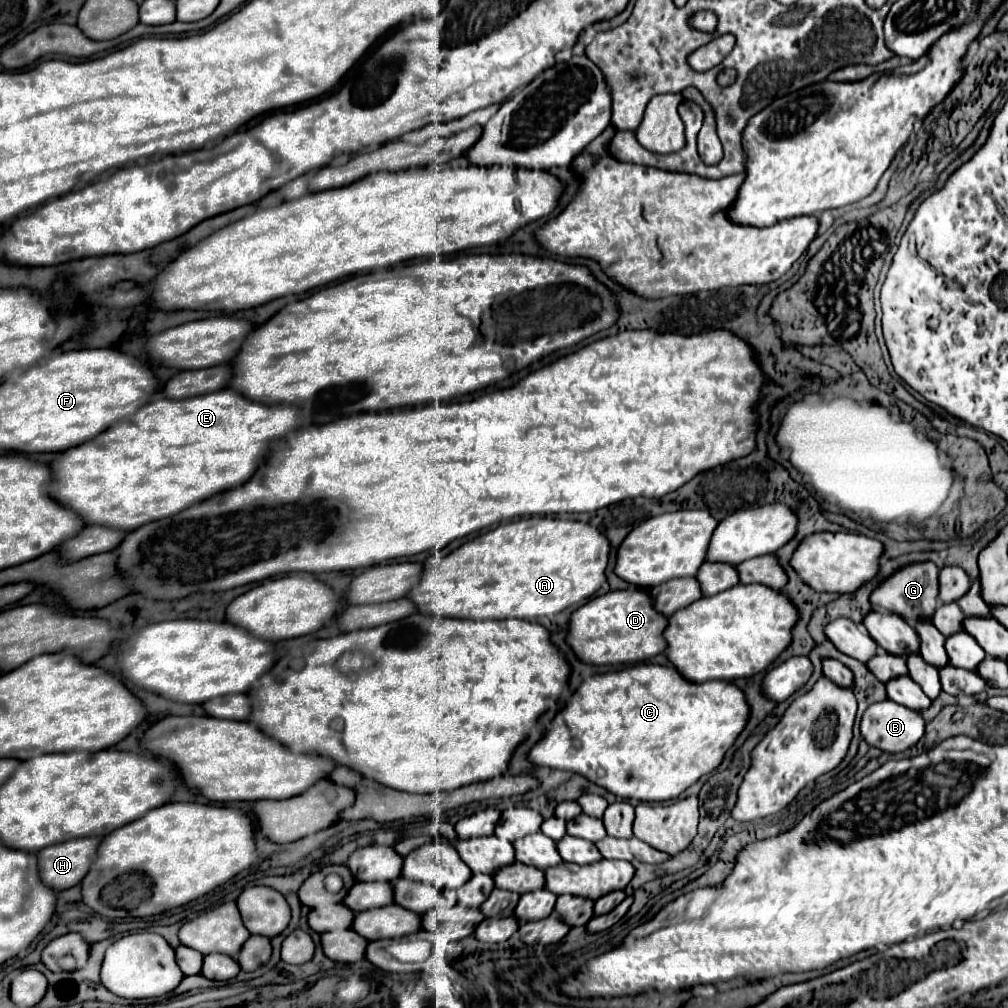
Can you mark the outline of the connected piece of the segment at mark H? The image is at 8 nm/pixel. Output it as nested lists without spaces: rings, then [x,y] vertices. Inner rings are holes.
[[[102,837],[70,839],[38,851],[40,881],[54,891],[78,885],[88,873],[100,841]]]

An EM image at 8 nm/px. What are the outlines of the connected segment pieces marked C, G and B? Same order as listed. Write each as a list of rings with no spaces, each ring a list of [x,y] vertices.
[[[634,665],[582,681],[564,709],[550,719],[544,737],[528,751],[528,759],[534,765],[578,773],[624,799],[662,803],[676,799],[702,775],[716,771],[746,721],[748,705],[736,685],[728,681],[692,683],[674,667]]]
[[[932,561],[912,563],[912,565],[906,565],[898,571],[894,571],[870,593],[872,609],[898,613],[910,625],[914,625],[918,621],[918,617],[932,617],[936,611],[936,603],[938,603],[936,599],[938,599],[938,567]]]
[[[886,699],[866,709],[860,721],[860,733],[868,745],[888,753],[900,753],[920,741],[924,719],[918,711]]]

